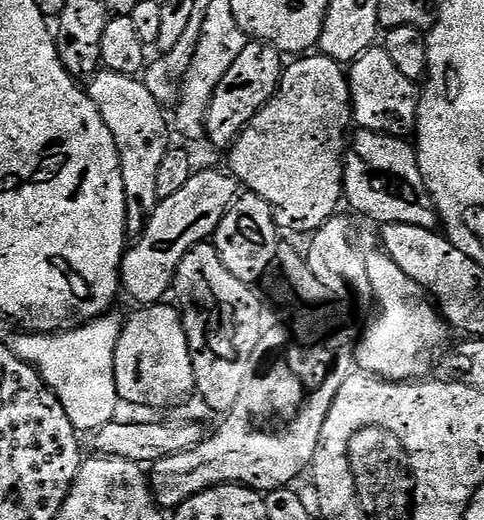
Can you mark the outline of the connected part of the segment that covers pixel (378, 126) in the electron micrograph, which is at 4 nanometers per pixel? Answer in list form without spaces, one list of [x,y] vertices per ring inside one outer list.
[[[385,46],[369,47],[348,67],[352,119],[359,128],[381,131],[384,135],[406,137],[418,126],[420,87],[413,79],[400,73],[400,68],[388,57]]]

